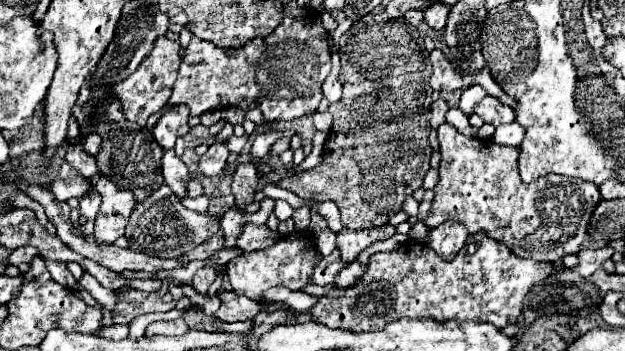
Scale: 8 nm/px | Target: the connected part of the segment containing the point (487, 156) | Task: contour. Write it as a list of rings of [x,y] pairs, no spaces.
[[[441,124],[439,130],[439,144],[441,144],[441,164],[439,164],[439,182],[433,188],[435,198],[431,210],[425,218],[427,228],[437,228],[445,220],[459,220],[467,226],[469,234],[483,232],[485,236],[505,244],[521,258],[531,258],[537,262],[559,262],[567,254],[579,254],[583,244],[591,242],[589,236],[589,222],[595,206],[601,200],[599,188],[591,182],[569,178],[561,174],[549,174],[535,180],[533,184],[525,184],[517,170],[519,148],[499,146],[495,142],[477,140],[459,134],[451,124]]]

